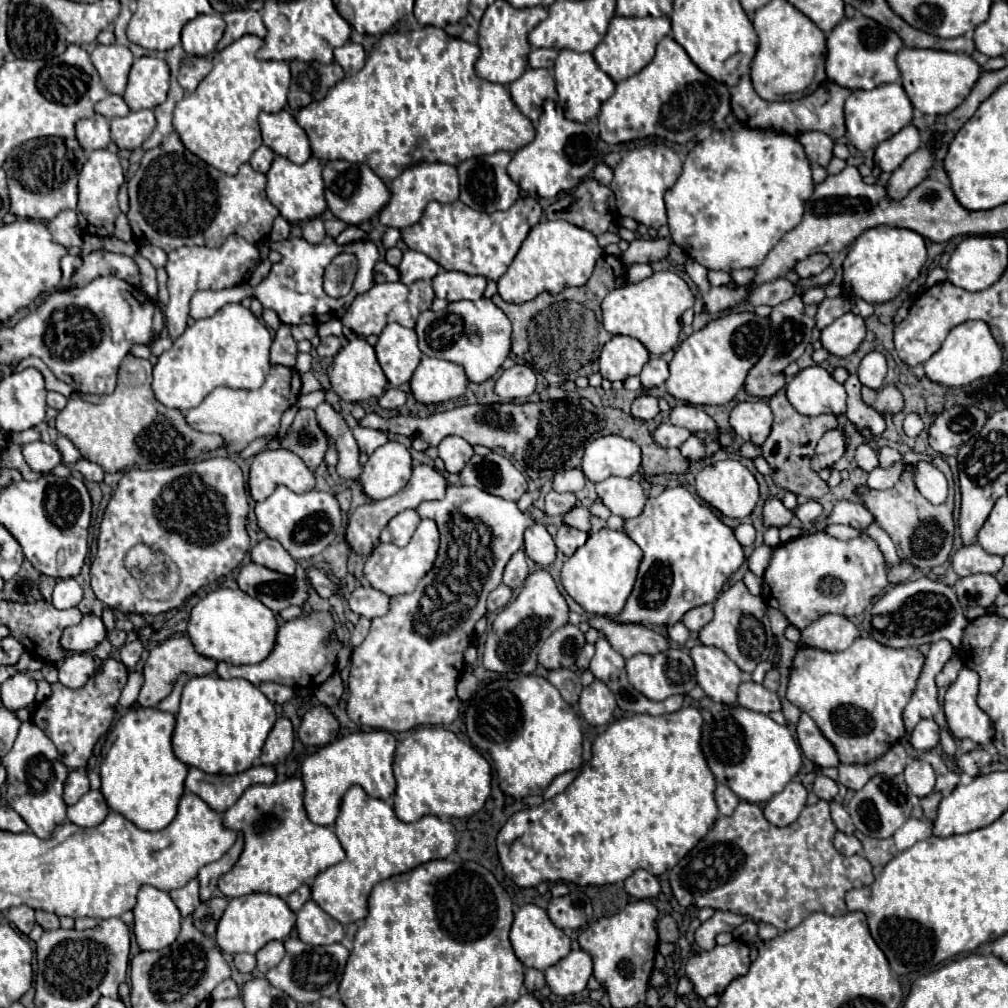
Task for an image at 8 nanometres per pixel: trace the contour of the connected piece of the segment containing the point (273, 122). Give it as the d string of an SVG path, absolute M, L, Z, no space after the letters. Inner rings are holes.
M283 109L279 113L261 113L259 125L263 133L263 143L271 147L277 155L287 157L289 161L301 165L311 157L311 147L307 133L295 117Z

